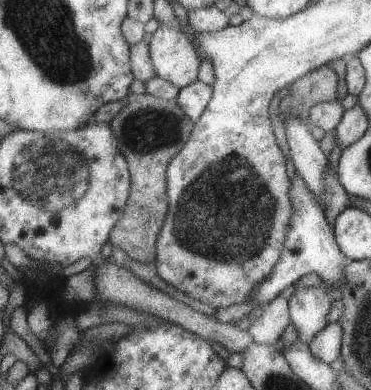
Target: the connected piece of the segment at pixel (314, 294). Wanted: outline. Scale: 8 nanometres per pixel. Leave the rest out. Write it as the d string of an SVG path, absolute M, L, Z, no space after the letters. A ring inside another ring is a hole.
M302 283L294 285L293 296L288 301L290 320L299 332L298 340L309 345L315 336L328 326L334 300L321 285Z

